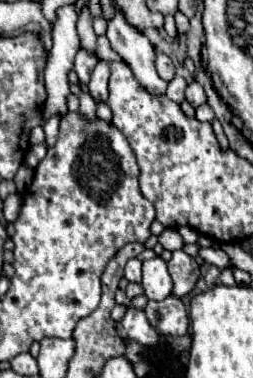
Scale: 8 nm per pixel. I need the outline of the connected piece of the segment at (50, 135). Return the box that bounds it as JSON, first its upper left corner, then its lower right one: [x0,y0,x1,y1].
[43,114,59,146]

